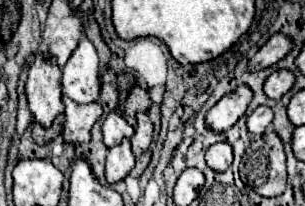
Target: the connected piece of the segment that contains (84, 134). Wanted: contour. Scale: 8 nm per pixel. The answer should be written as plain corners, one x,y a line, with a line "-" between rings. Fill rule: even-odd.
63,96
65,104
65,124
63,124
63,138
71,144
83,144
91,140
91,128
103,114
97,102
91,104
77,104

